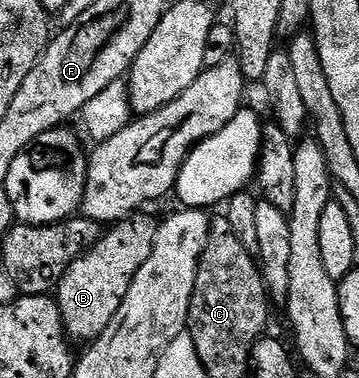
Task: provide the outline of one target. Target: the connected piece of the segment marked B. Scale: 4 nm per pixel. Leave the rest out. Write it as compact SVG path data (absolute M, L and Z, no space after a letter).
M139 212L134 216L116 222L80 256L73 260L67 274L57 287L57 301L63 328L72 343L90 344L109 328L113 316L117 316L117 308L125 301L129 292L129 284L133 284L133 276L149 260L149 252L153 252L153 240L157 240L159 222L146 218Z

